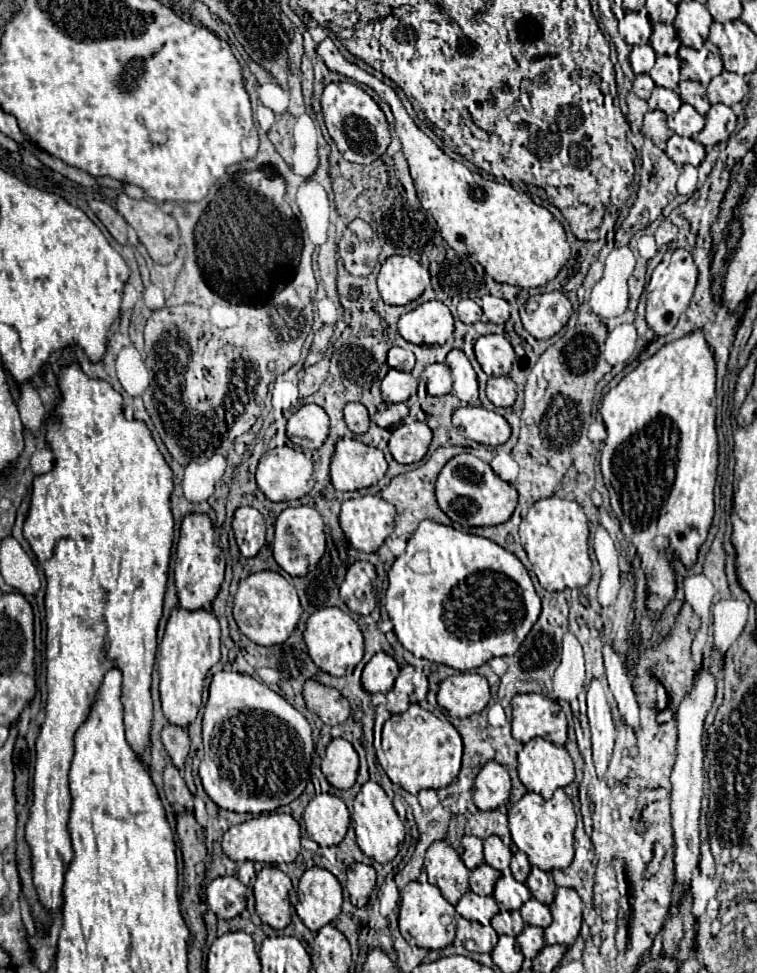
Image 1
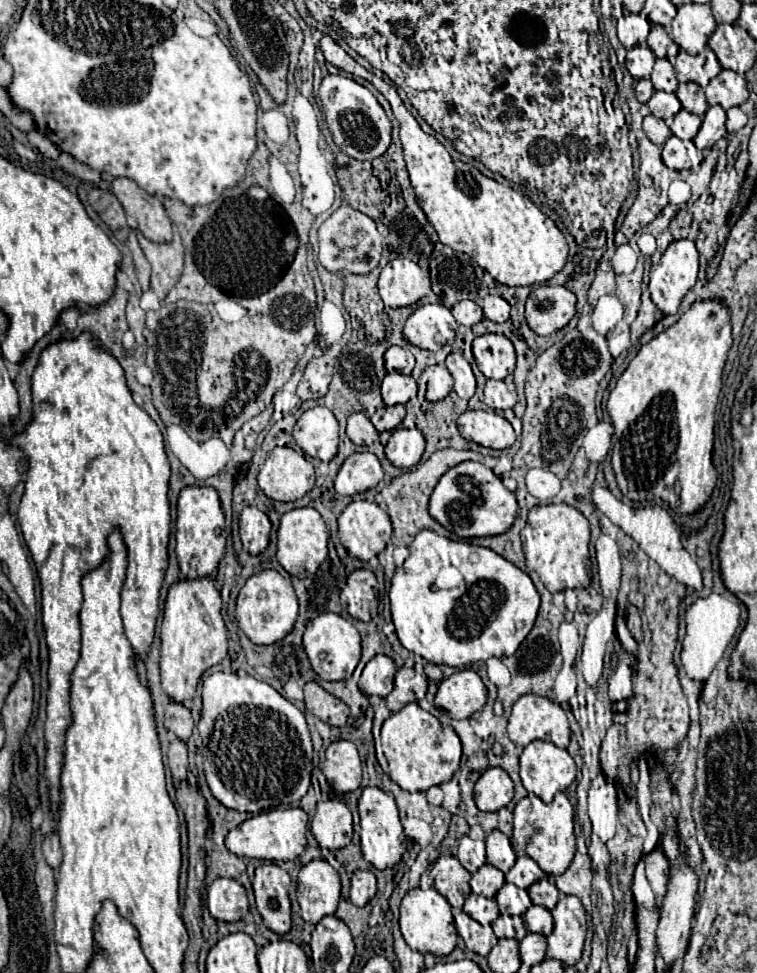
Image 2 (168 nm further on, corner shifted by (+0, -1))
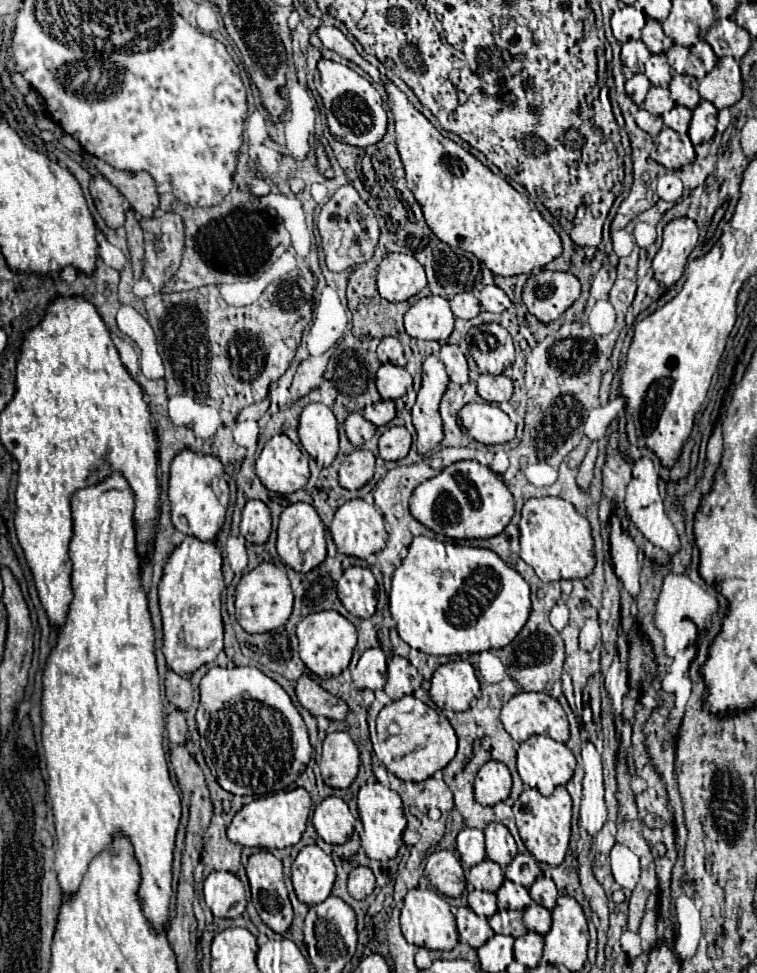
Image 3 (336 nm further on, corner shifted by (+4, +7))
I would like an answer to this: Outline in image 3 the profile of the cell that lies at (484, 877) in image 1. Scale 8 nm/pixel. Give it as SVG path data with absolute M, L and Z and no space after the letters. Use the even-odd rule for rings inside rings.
M484 859L482 863L478 863L476 867L472 867L466 873L466 879L474 885L474 889L498 891L498 887L504 881L504 873L502 873L502 867L498 863L492 863L490 859Z

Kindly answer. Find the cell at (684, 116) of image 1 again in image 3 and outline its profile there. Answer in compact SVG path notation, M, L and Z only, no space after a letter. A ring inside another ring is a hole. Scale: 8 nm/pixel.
M676 105L668 115L664 115L664 125L670 127L670 129L674 129L680 135L686 135L690 119L692 119L692 111L688 107Z

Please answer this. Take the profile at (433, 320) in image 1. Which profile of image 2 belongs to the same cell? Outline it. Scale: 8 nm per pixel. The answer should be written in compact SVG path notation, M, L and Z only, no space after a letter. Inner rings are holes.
M420 305L404 325L404 337L428 351L438 351L454 343L458 323L444 305Z

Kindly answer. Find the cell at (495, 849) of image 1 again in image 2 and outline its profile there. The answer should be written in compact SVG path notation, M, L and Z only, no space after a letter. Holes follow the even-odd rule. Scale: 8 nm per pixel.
M498 829L486 837L486 859L490 865L504 873L508 873L516 863L516 853L512 849L510 839Z

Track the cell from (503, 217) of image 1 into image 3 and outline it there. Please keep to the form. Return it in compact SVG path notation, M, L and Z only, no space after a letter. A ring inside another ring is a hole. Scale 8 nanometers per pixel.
M320 25L318 37L326 49L332 49L340 57L356 63L374 81L384 85L396 121L396 145L404 163L408 189L414 193L428 227L440 241L474 253L492 273L502 277L520 273L530 275L562 255L560 235L526 195L518 193L502 177L494 175L458 143L442 137L440 131L414 109L414 105L390 79L382 81L380 71L356 53L354 45L340 29Z

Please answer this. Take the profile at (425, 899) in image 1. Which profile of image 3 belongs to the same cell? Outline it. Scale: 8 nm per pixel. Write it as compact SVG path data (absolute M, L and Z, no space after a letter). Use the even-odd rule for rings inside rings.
M410 889L404 897L404 907L400 915L400 925L402 925L402 935L406 937L408 943L426 947L426 949L452 949L458 943L458 931L456 931L456 921L450 911L448 901L434 889Z

